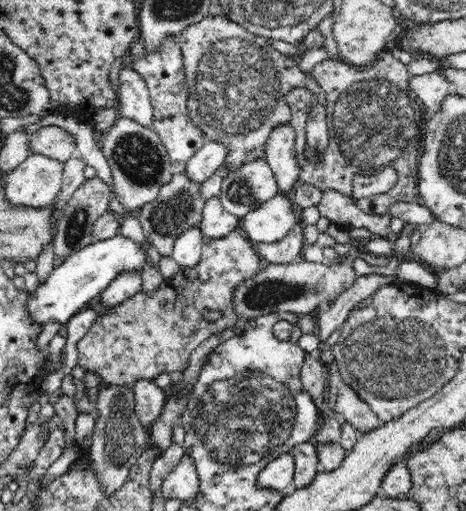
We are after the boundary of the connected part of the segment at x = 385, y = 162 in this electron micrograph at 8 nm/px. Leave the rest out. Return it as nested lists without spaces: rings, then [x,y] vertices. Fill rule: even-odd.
[[[394,51],[382,52],[376,60],[369,65],[357,67],[336,58],[328,58],[319,62],[311,70],[314,80],[326,93],[327,121],[330,130],[330,144],[326,148],[320,162],[315,165],[313,172],[299,172],[299,180],[296,183],[313,184],[321,191],[334,189],[345,195],[353,195],[352,178],[356,174],[375,174],[377,171],[386,170],[387,166],[397,170],[398,180],[386,193],[371,195],[366,200],[356,200],[360,210],[371,215],[386,215],[388,208],[396,202],[416,203],[418,195],[418,158],[423,152],[423,120],[427,114],[427,108],[422,101],[410,94],[410,74],[408,67],[404,65]]]

